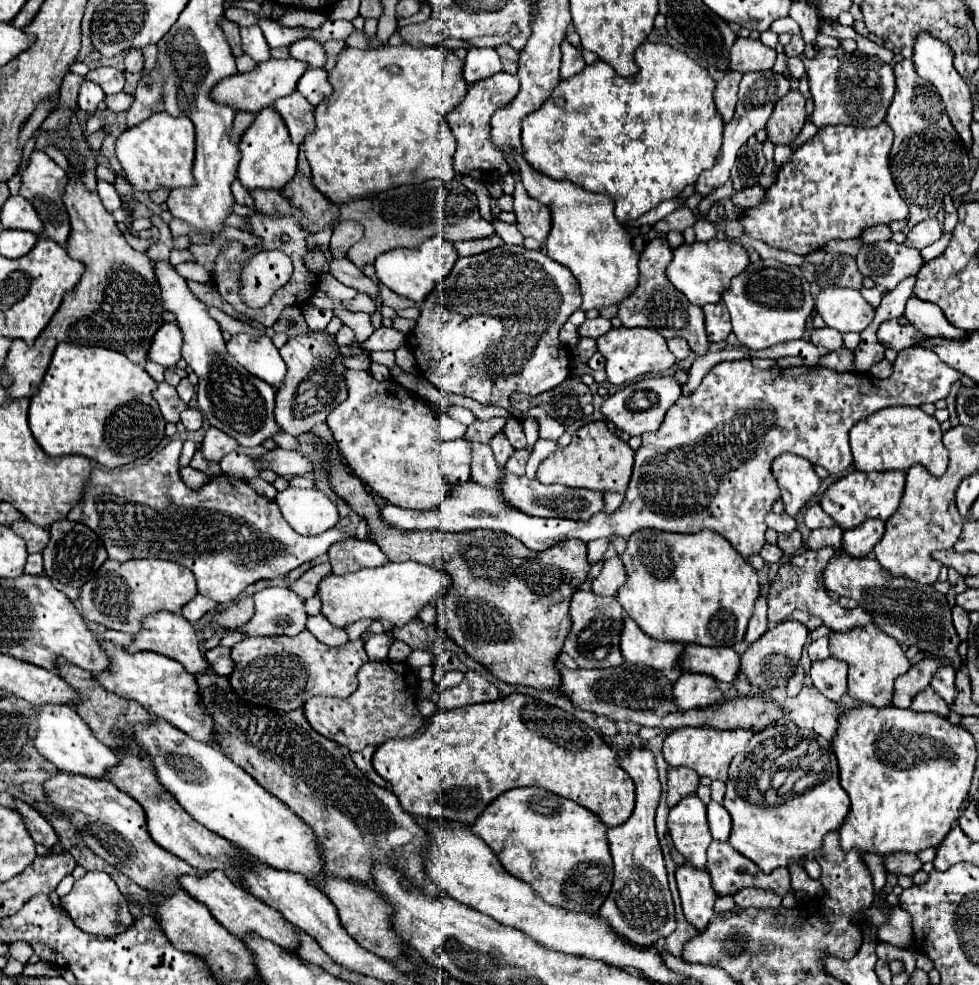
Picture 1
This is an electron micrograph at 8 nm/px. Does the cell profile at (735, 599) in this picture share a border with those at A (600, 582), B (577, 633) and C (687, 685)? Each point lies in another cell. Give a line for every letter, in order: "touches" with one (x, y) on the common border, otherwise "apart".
A: touches (624, 573)
B: touches (620, 604)
C: apart

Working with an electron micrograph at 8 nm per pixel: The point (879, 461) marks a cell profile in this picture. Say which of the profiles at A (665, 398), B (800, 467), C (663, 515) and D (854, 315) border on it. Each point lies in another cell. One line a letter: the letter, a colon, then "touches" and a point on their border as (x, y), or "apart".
A: apart
B: apart
C: touches (868, 416)
D: apart

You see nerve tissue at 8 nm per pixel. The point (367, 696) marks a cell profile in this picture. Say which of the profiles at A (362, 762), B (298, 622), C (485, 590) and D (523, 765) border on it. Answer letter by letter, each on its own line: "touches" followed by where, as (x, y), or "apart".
A: touches (364, 748)
B: apart
C: apart
D: touches (402, 737)

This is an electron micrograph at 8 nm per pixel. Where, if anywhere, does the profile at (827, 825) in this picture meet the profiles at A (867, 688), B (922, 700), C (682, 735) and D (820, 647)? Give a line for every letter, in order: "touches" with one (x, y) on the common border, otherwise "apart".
A: apart
B: apart
C: touches (735, 755)
D: apart

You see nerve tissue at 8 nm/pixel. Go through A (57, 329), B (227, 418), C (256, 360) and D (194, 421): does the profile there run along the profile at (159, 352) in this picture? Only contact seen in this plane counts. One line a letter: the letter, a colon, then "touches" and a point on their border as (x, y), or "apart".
A: touches (151, 339)
B: touches (181, 338)
C: apart
D: apart

